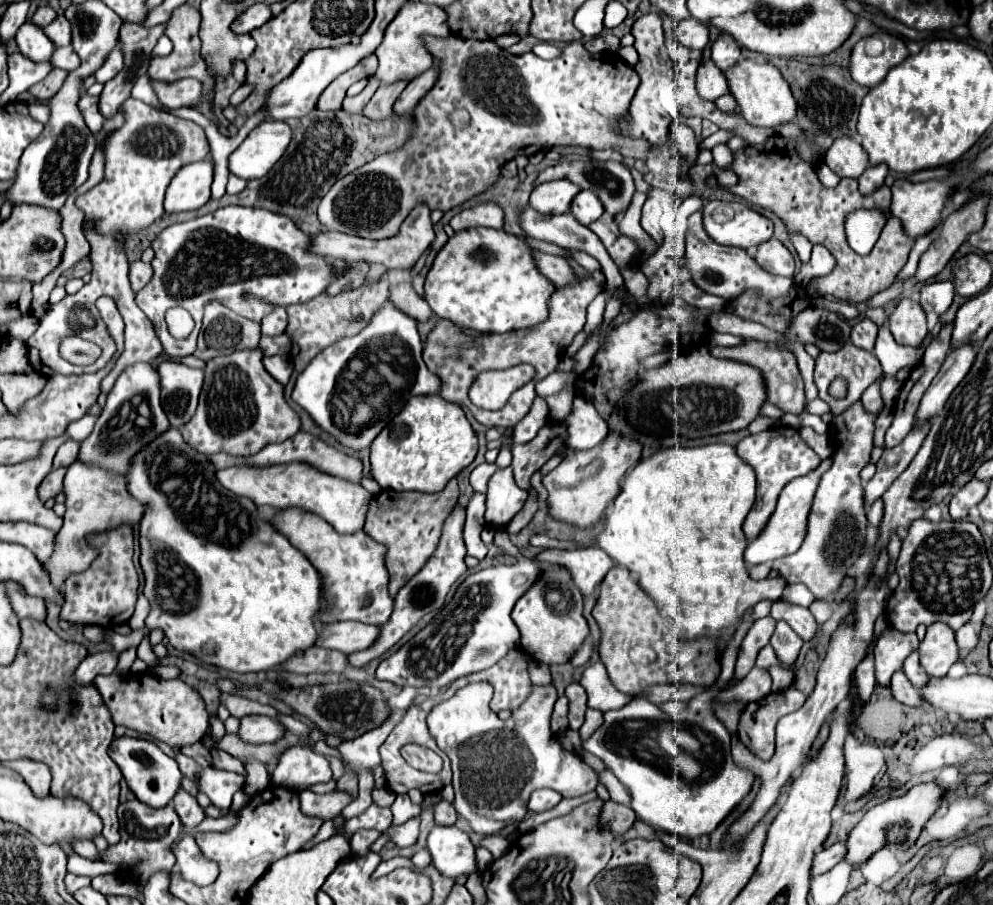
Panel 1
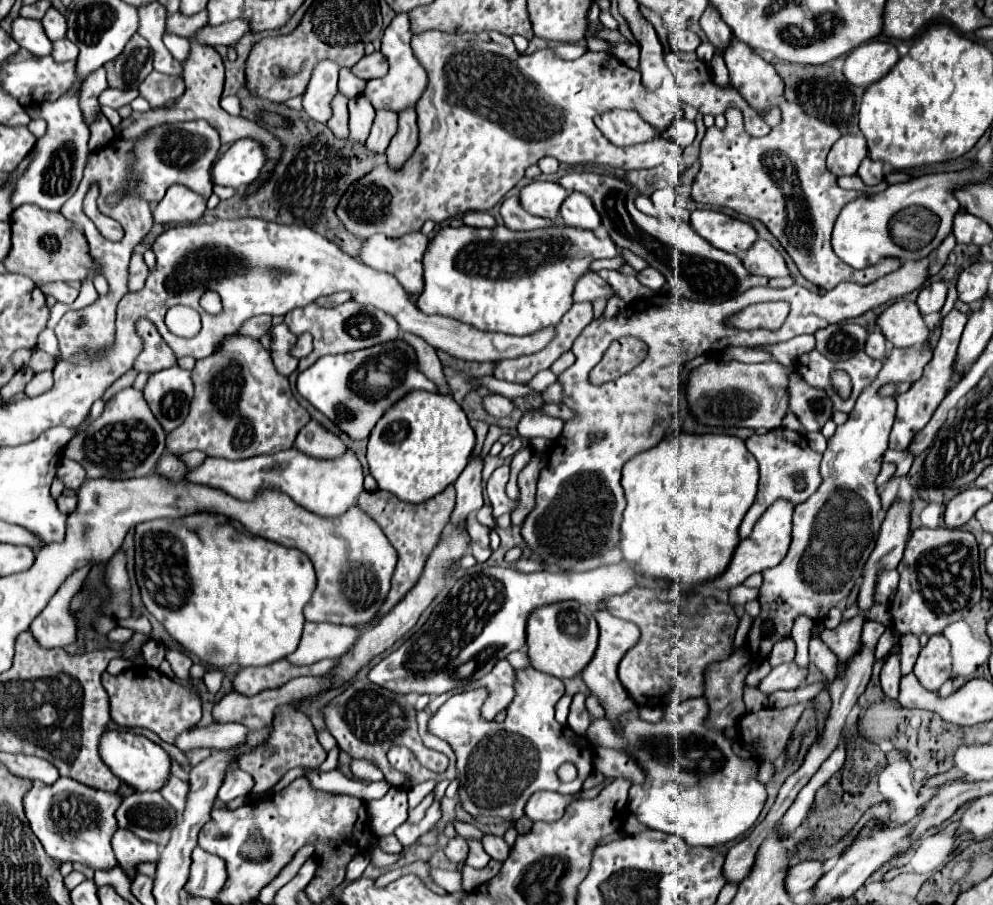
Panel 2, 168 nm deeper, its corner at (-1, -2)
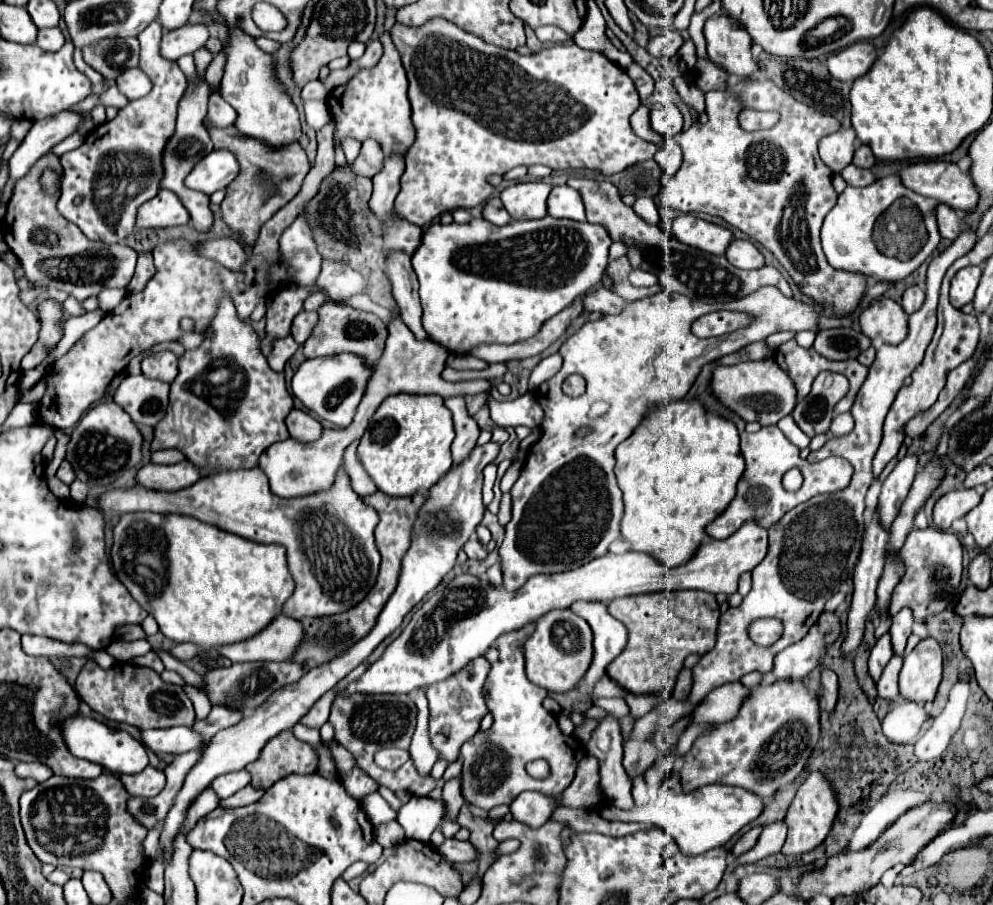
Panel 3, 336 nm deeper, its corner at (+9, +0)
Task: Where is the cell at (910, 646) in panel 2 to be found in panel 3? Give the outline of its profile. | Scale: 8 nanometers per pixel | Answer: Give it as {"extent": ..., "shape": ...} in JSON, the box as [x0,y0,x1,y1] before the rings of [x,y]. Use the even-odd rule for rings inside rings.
{"extent":[891,609,913,657],"shape":[[[901,609],[901,613],[893,615],[893,625],[891,625],[891,645],[893,645],[893,653],[903,657],[905,653],[905,645],[907,645],[907,637],[911,635],[911,625],[913,625],[913,617],[909,613],[909,609]]]}

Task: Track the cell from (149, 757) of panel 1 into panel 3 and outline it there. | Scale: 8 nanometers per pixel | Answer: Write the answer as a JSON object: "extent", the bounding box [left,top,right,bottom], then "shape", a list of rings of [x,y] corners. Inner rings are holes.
{"extent":[65,715,149,777],"shape":[[[77,715],[77,717],[73,717],[73,721],[67,721],[65,723],[65,741],[69,741],[69,749],[75,757],[103,765],[109,773],[113,773],[117,777],[141,773],[149,765],[147,749],[143,743],[133,739],[127,731],[109,729],[107,725],[91,719],[91,717]]]}

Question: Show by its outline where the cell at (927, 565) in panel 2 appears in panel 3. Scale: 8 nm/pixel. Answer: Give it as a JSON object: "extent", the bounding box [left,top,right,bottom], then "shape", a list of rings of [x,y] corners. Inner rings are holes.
{"extent":[889,529,963,621],"shape":[[[913,529],[903,547],[899,549],[899,559],[905,565],[905,575],[895,585],[891,603],[889,603],[889,615],[899,613],[903,607],[913,611],[913,617],[923,621],[931,615],[937,615],[945,611],[949,605],[955,603],[959,591],[961,591],[961,573],[963,573],[963,545],[957,535],[941,531],[941,529]]]}

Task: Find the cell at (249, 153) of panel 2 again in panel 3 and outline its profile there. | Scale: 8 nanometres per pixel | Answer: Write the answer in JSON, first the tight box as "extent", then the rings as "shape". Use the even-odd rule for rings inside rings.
{"extent":[185,149,239,195],"shape":[[[217,149],[211,151],[193,167],[189,177],[185,179],[185,185],[211,195],[219,189],[225,189],[237,175],[239,175],[237,157],[227,149]]]}

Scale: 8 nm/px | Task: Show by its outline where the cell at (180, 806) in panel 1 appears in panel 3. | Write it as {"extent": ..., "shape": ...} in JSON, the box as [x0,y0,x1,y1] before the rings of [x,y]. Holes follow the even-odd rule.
{"extent":[121,767,165,797],"shape":[[[145,767],[141,773],[121,777],[125,789],[129,795],[141,795],[141,797],[153,797],[165,787],[165,773],[155,767]]]}

